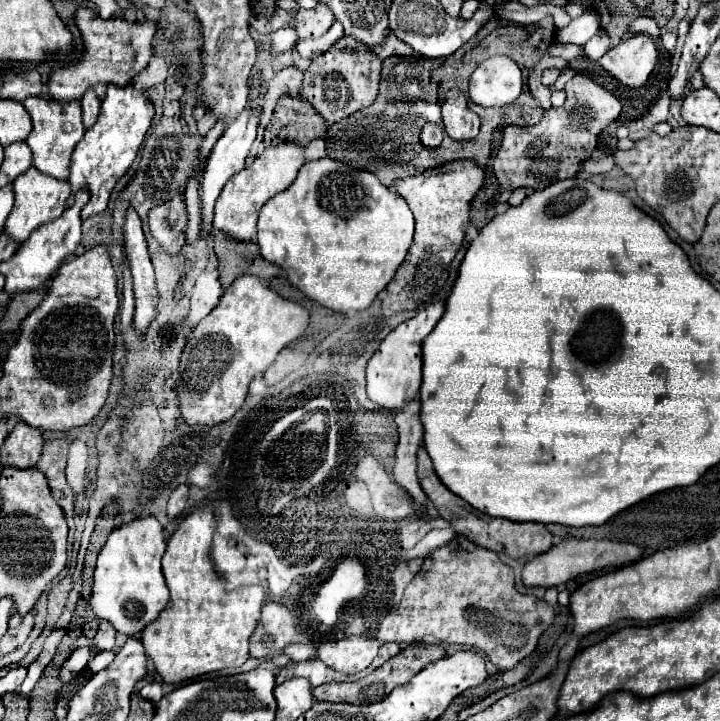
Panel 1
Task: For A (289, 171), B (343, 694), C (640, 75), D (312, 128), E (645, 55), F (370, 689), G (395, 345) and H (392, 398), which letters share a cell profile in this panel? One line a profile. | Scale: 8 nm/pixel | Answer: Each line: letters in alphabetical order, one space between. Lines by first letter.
A
B F
C E
D
G H

